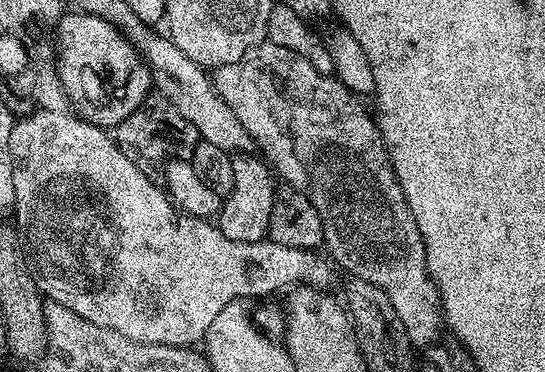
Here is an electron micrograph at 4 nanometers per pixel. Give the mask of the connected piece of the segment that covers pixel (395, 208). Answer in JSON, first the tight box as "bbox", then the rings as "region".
{"bbox":[212,46,444,349],"region":[[[271,46],[270,51],[262,50],[255,49],[248,52],[233,67],[213,68],[212,82],[214,88],[218,91],[218,96],[226,102],[228,109],[232,109],[232,113],[236,113],[240,125],[244,125],[244,129],[250,134],[253,146],[255,148],[259,147],[257,150],[261,152],[266,162],[276,172],[277,178],[285,181],[300,193],[304,193],[304,197],[308,197],[308,201],[312,201],[312,205],[316,205],[316,213],[320,213],[320,221],[322,222],[324,247],[325,250],[330,250],[331,256],[329,255],[329,258],[335,264],[338,262],[347,271],[345,273],[347,276],[372,281],[372,285],[376,285],[380,289],[384,289],[384,293],[388,293],[388,301],[392,301],[392,309],[396,309],[396,317],[400,317],[400,321],[406,330],[406,336],[409,337],[411,344],[415,348],[421,349],[421,347],[428,346],[429,343],[436,342],[441,337],[442,331],[444,335],[442,299],[438,295],[436,285],[430,280],[430,274],[426,268],[426,250],[424,249],[424,241],[420,237],[420,229],[412,217],[412,209],[408,209],[406,198],[400,189],[394,168],[390,166],[390,155],[386,151],[386,144],[382,141],[382,132],[378,129],[375,116],[371,112],[369,115],[358,104],[361,103],[359,96],[355,95],[353,91],[349,91],[337,77],[333,74],[325,75],[320,73],[320,69],[313,67],[304,57],[295,55],[293,51],[285,51],[282,47]]]}

